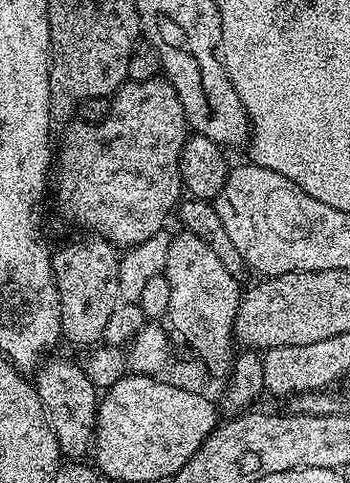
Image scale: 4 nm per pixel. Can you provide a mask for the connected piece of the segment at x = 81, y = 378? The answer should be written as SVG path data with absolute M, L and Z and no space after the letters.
M50 355L42 359L36 369L35 387L37 397L41 400L41 408L45 412L45 421L49 424L49 429L55 434L55 438L61 447L62 457L70 461L77 462L90 455L93 447L93 431L97 425L97 405L99 403L99 389L93 384L91 378L85 373L84 367L73 360L68 360L65 356Z

